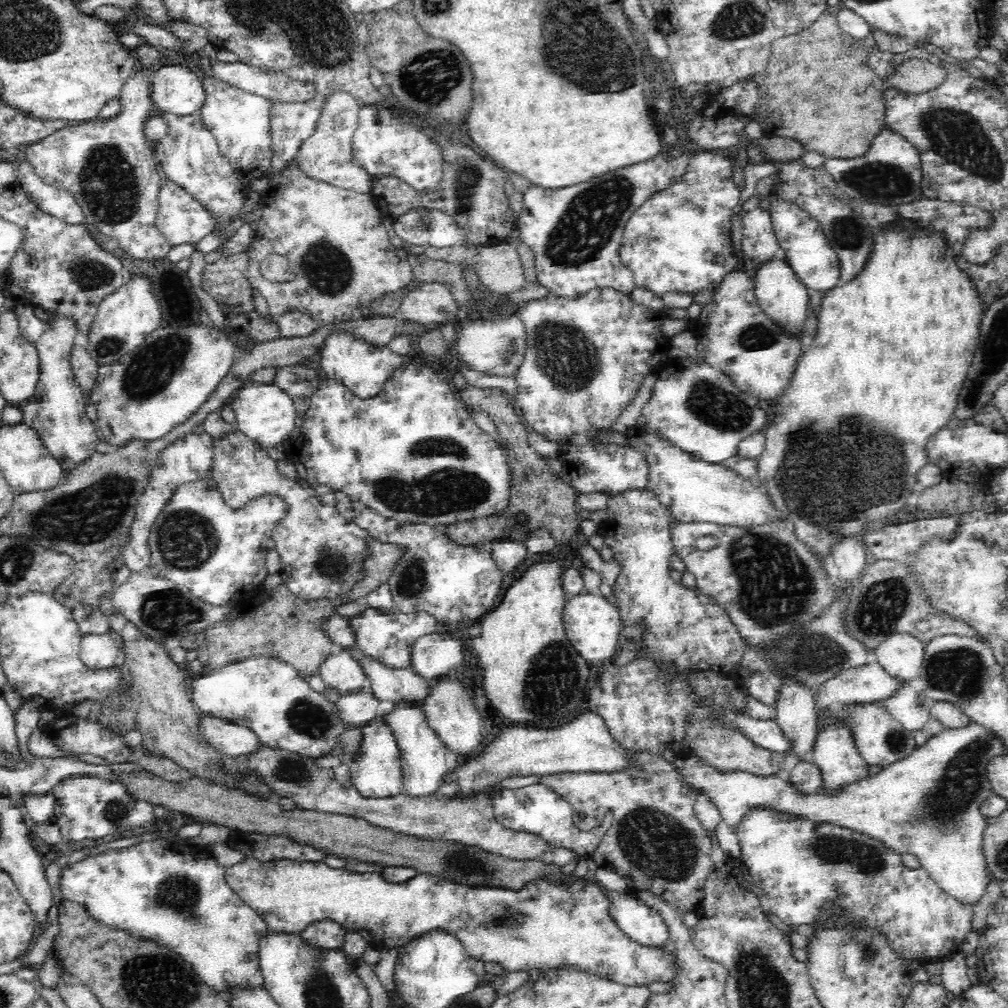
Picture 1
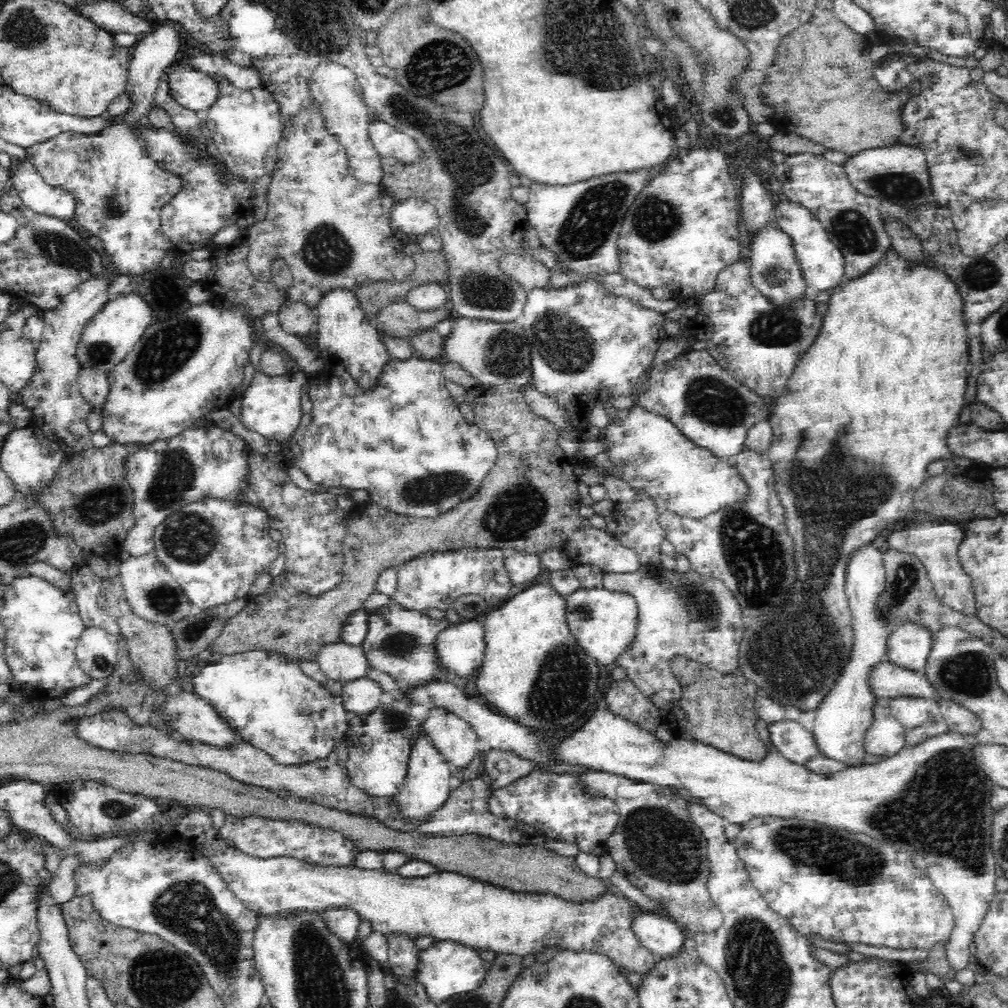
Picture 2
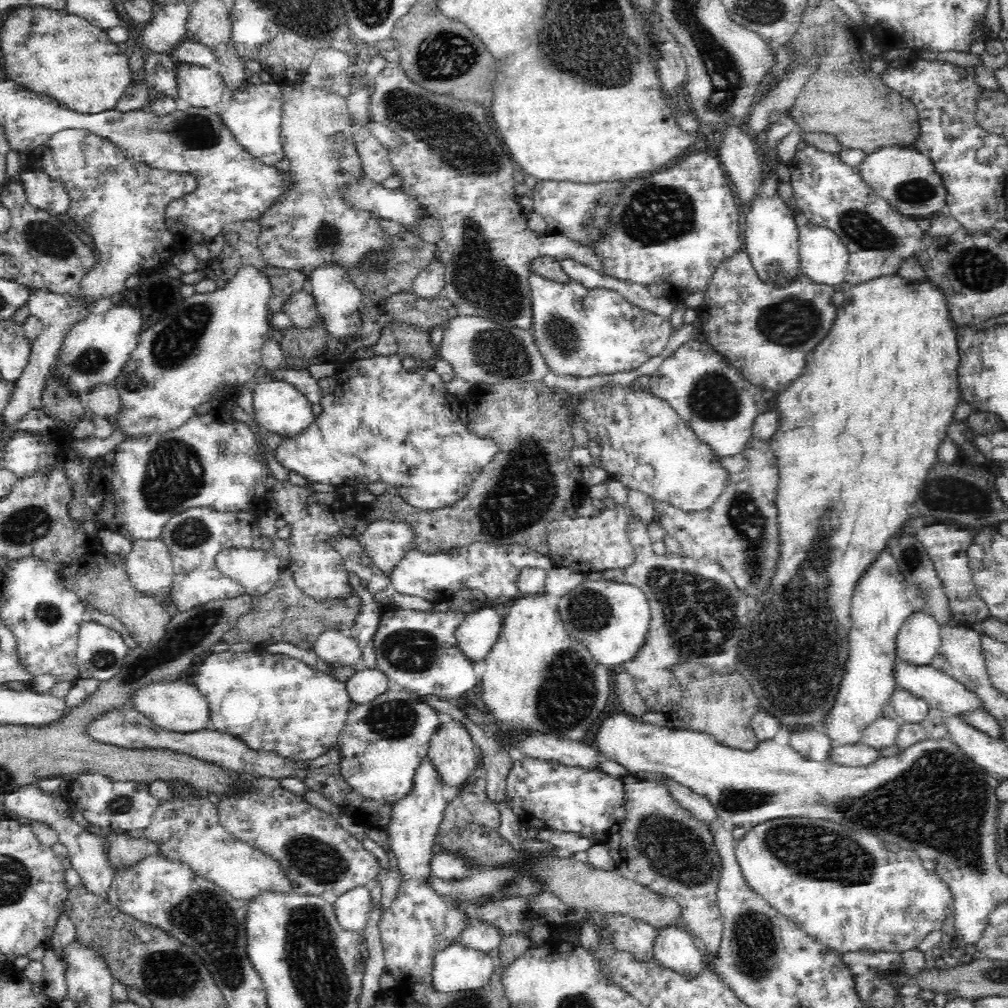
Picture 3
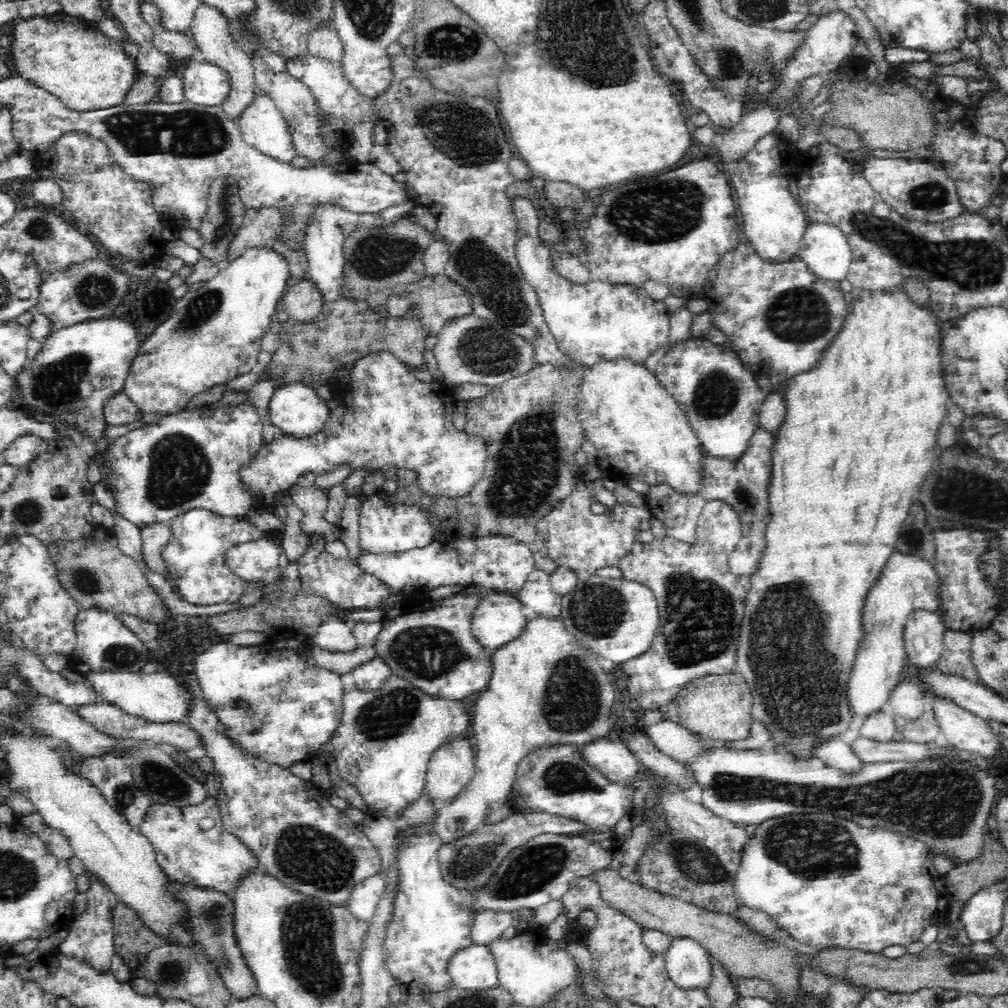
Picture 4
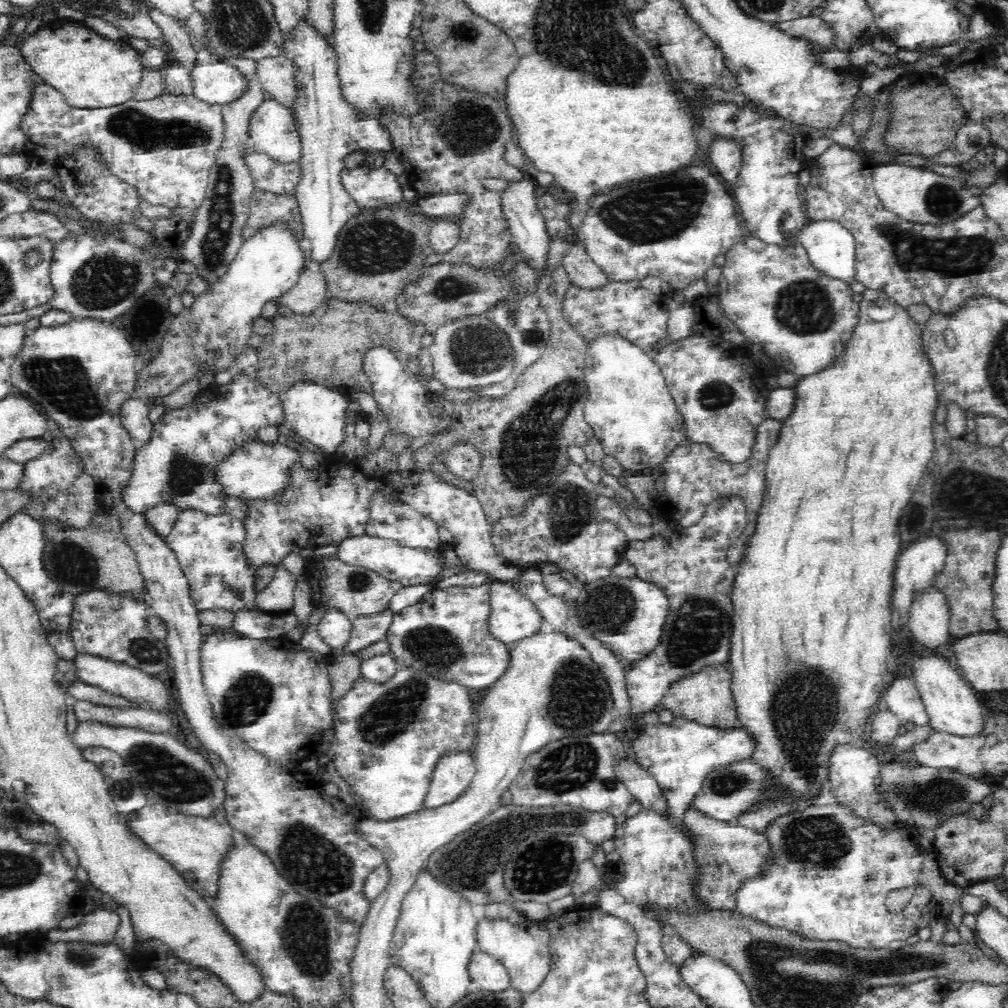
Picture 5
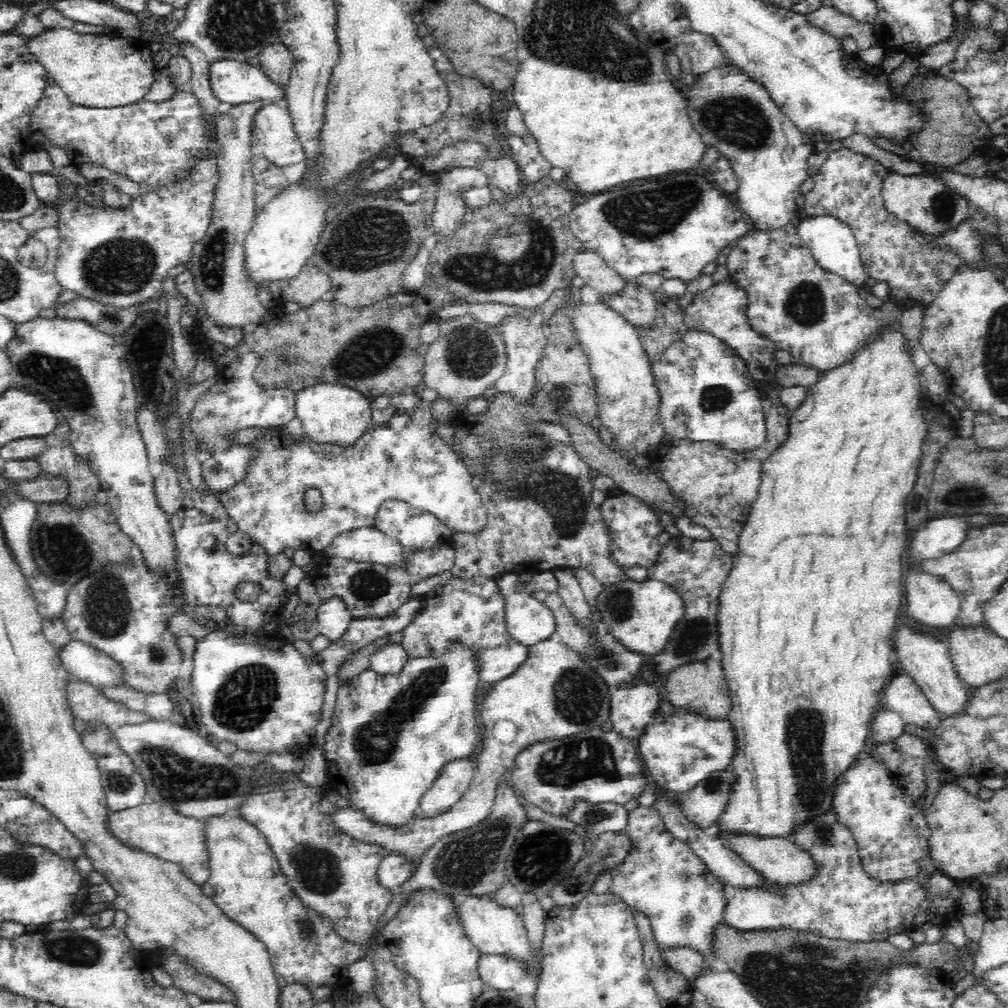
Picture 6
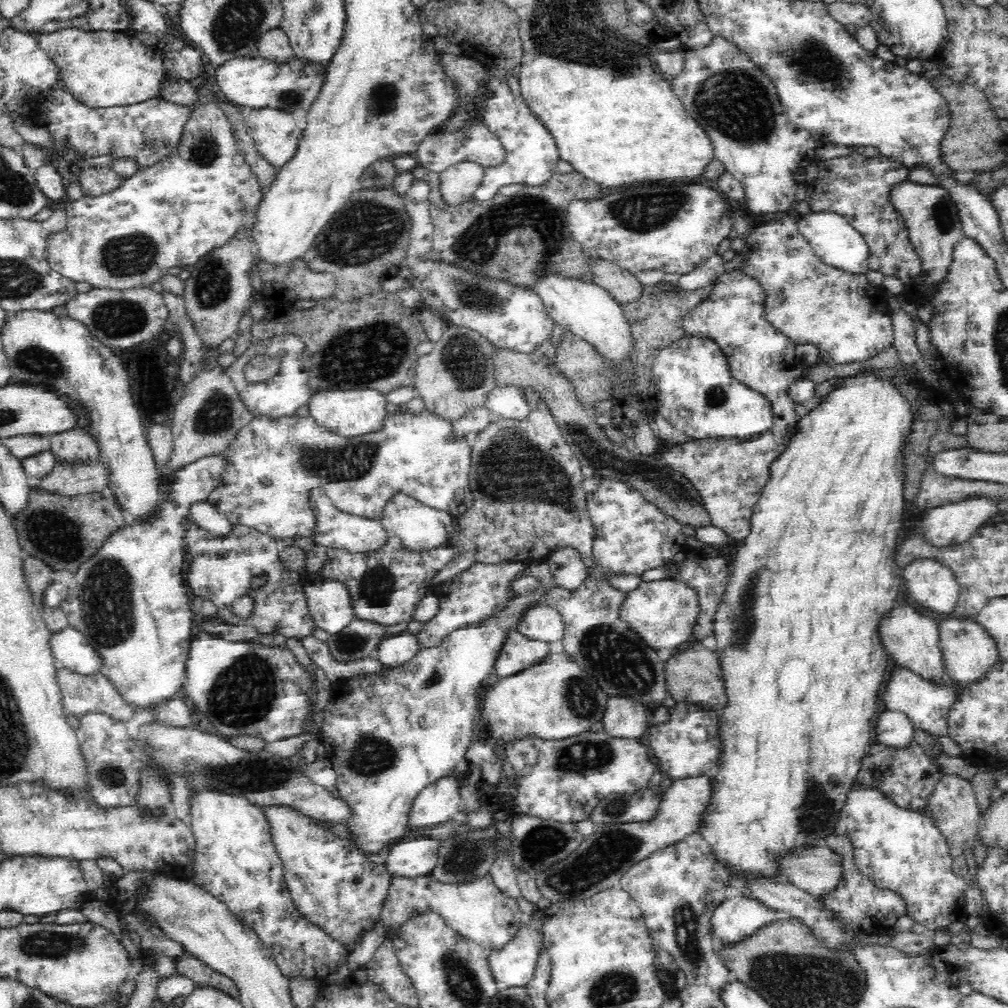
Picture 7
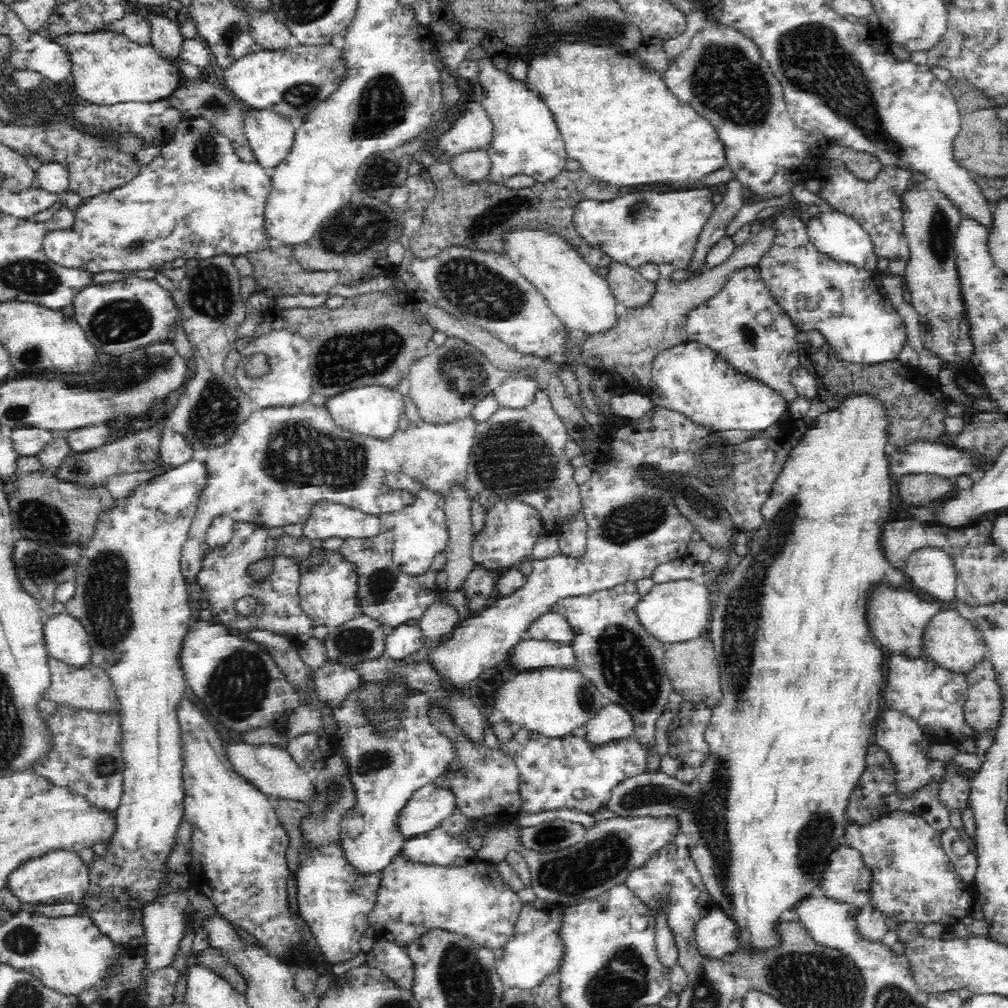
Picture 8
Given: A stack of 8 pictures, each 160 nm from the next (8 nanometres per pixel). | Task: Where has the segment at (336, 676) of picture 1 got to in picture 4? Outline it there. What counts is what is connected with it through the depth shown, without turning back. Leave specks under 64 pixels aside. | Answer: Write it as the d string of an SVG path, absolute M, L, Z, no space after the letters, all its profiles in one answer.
M338 616L328 617L321 622L312 644L316 644L332 652L350 652L357 646L353 628L357 622L352 620L342 621Z

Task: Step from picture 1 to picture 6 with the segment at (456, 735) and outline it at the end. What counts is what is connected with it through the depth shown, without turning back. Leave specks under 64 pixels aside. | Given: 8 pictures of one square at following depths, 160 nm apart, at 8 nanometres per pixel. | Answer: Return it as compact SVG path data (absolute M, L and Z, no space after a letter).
M468 758L446 764L431 787L420 797L418 815L434 818L447 813L462 800L473 778L474 766Z

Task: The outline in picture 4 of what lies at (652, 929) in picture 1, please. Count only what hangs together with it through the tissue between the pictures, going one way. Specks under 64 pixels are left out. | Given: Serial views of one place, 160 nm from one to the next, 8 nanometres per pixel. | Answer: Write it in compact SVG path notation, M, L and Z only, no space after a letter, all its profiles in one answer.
M677 938L664 960L670 978L683 989L706 990L714 980L713 959L690 938Z

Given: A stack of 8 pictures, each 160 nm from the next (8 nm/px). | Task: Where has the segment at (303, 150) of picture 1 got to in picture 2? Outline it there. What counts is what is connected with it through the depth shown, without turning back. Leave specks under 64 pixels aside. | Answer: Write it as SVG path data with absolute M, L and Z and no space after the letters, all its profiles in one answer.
M334 61L317 64L311 73L310 94L312 98L318 99L322 103L322 113L328 123L328 129L332 133L338 134L340 142L346 147L352 173L365 184L381 185L382 176L384 176L384 169L382 169L384 162L368 135L368 126L373 117L362 99L362 94L358 92L357 76L348 67Z

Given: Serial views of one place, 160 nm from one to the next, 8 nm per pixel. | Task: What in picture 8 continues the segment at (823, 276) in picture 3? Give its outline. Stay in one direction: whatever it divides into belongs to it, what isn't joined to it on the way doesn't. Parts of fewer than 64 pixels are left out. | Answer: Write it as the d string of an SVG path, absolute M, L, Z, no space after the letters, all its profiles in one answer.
M831 210L821 211L815 217L805 217L805 220L807 235L818 251L830 255L834 260L854 263L857 267L875 272L879 258L876 255L874 243L871 236L856 219L850 217L850 215Z

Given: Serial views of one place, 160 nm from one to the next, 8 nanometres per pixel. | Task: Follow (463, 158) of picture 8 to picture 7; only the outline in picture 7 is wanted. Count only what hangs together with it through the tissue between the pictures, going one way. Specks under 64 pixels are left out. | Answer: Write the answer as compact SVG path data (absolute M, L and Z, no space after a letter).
M474 161L449 166L440 173L441 191L446 203L468 201L483 182L485 168Z

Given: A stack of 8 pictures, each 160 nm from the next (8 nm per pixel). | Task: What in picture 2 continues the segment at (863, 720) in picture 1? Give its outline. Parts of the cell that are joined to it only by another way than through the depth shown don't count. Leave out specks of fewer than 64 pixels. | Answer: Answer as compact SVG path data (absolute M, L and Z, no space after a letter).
M877 705L874 708L874 722L864 738L864 748L868 754L886 756L896 754L906 747L906 729L889 711L889 707Z

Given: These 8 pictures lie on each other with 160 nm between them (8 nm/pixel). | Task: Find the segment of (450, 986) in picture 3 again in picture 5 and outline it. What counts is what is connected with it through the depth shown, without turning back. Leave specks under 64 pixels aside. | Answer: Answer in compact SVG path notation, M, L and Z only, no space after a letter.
M476 950L468 962L472 982L476 982L482 990L502 992L510 988L510 973L495 957Z

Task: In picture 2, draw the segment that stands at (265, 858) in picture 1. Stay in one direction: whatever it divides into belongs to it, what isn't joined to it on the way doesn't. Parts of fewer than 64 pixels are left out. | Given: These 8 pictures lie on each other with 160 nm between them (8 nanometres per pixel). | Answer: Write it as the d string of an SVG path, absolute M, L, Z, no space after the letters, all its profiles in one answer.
M226 813L220 835L228 842L228 845L238 847L238 850L254 855L256 858L290 857L312 867L356 868L356 856L361 851L360 847L350 837L346 837L342 831L322 826L320 823L312 823L306 819L277 819L268 817L268 815L242 815L238 817L238 815Z

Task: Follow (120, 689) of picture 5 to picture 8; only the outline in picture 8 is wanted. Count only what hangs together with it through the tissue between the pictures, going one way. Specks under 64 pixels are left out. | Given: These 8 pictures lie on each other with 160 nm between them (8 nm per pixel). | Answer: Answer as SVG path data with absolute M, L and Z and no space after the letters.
M66 611L51 614L44 622L43 641L48 656L65 662L68 666L86 666L91 660L86 627Z

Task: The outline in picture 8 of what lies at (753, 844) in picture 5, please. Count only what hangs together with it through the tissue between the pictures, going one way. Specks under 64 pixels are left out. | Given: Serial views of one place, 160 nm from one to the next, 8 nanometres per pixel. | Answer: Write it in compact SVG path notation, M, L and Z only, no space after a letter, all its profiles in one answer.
M848 844L842 845L830 854L828 860L820 893L830 901L856 907L870 903L874 876L862 857L862 851Z

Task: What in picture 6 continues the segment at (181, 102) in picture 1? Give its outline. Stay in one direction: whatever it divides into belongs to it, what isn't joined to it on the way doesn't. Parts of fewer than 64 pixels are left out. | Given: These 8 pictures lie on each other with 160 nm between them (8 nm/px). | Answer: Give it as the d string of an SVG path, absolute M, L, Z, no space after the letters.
M222 59L210 64L210 83L218 100L228 102L233 106L259 102L261 106L269 104L284 104L286 99L286 85L276 83L264 73L262 67L251 66L247 61Z

